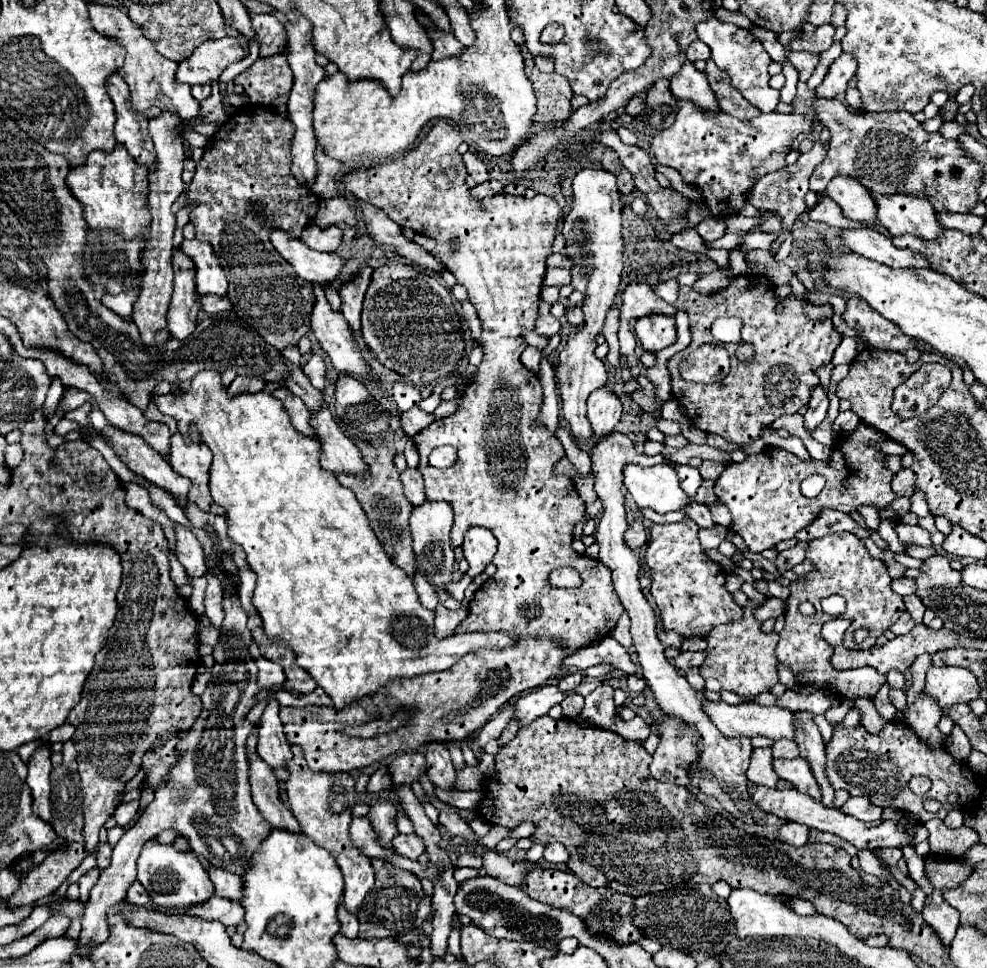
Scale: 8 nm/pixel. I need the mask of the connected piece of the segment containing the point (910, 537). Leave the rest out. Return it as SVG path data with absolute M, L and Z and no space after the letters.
M896 522L894 524L894 530L898 534L898 538L904 542L904 544L918 544L918 546L932 546L932 540L930 540L930 534L920 528L920 526L908 526L908 524L902 524L902 522Z

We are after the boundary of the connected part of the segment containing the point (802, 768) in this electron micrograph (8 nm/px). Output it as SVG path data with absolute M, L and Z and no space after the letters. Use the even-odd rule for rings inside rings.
M802 758L792 760L772 760L772 766L780 778L790 782L798 792L804 792L812 796L816 802L822 802L822 794L818 792L818 782L814 780L814 774L810 772L810 764Z

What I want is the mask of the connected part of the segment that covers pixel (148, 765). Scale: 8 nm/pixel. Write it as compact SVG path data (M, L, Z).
M182 734L178 736L172 736L170 740L166 740L162 746L156 746L154 750L150 750L146 756L144 756L144 764L142 768L146 770L146 784L152 784L154 788L162 786L162 778L170 772L170 768L174 766L174 762L178 760L178 754L176 754L176 744L178 744L178 738L182 738Z

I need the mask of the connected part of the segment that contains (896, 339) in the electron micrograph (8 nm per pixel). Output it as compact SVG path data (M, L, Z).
M850 298L846 306L848 306L844 312L846 324L854 328L860 336L864 336L872 348L900 350L906 354L908 364L920 358L916 342L904 332L900 332L900 328L894 322L886 320L884 316L878 316L878 312L874 312L870 304L866 304L866 300Z

